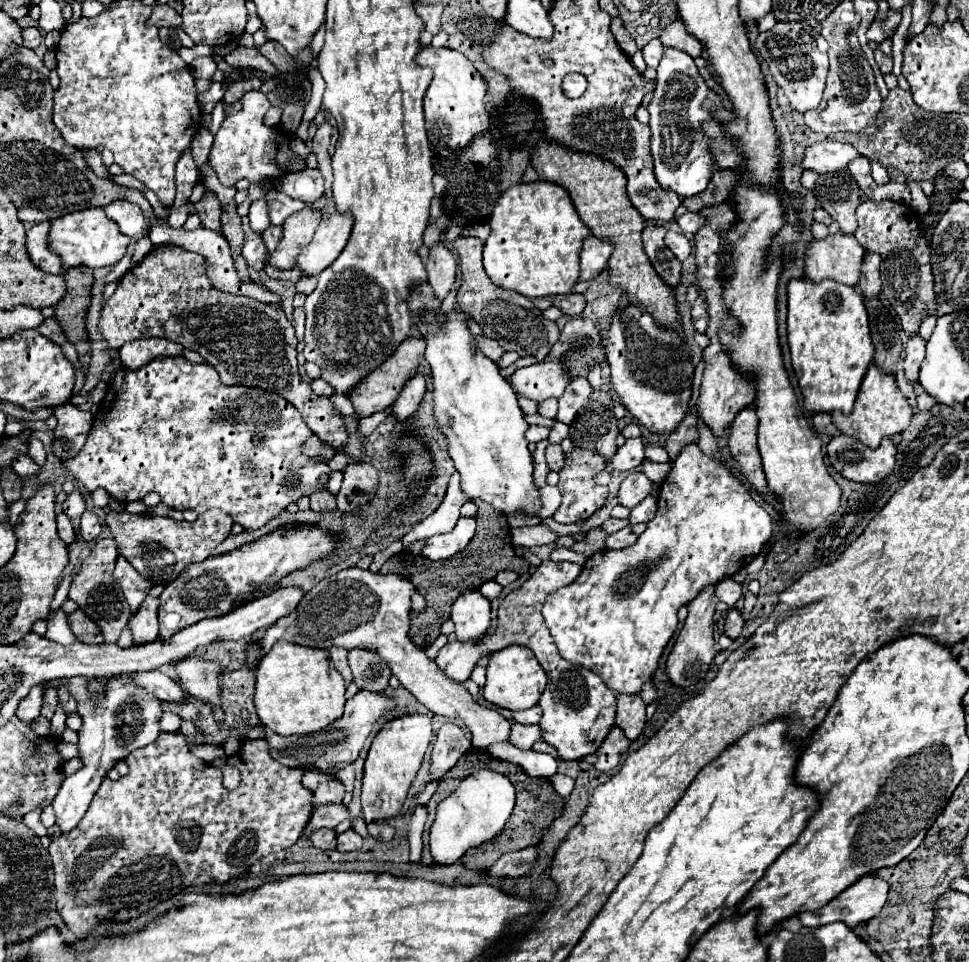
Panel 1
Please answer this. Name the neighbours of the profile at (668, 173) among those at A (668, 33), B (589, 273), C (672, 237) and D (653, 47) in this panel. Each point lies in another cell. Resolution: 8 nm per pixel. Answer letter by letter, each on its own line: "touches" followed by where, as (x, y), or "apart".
A: touches (680, 50)
B: apart
C: apart
D: touches (661, 57)

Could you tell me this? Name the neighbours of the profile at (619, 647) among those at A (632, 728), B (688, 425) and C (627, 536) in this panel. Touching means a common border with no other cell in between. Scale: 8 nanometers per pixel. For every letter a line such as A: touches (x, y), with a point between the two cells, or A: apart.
A: touches (627, 693)
B: touches (681, 448)
C: touches (622, 548)

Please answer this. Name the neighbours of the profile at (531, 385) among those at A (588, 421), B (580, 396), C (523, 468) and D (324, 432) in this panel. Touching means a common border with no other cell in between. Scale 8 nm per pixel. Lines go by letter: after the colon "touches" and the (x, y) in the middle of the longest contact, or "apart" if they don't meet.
A: apart
B: touches (565, 388)
C: touches (512, 389)
D: apart

